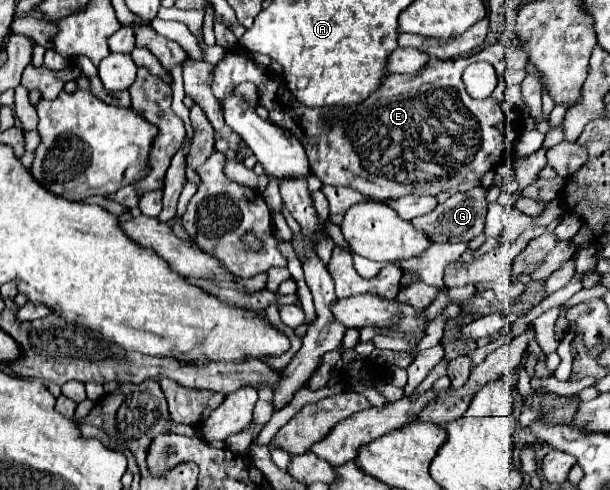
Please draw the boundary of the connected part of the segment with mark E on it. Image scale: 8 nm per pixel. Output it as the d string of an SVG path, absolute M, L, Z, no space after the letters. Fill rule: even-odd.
M494 43L486 47L484 51L470 55L470 57L458 57L458 59L430 59L424 69L420 69L414 75L388 75L386 81L382 81L382 89L374 93L374 97L368 97L360 105L350 105L344 109L306 109L306 105L300 105L290 97L290 91L280 81L278 75L266 73L266 69L258 67L250 59L246 59L246 53L242 49L228 51L226 57L214 67L214 79L212 79L212 91L218 97L218 101L224 99L228 91L232 91L242 81L256 83L260 105L264 105L270 111L270 121L292 131L298 135L298 129L302 131L302 143L310 159L312 173L324 183L324 185L342 185L352 187L360 191L366 197L376 199L398 199L404 195L438 195L442 191L456 189L458 185L466 181L480 183L484 173L490 171L494 165L498 165L500 157L506 151L506 133L508 143L516 139L516 129L508 121L506 129L506 115L500 109L506 101L506 51L502 43ZM476 61L488 61L496 67L500 85L488 99L472 99L466 93L466 87L462 83L462 73L470 63Z

